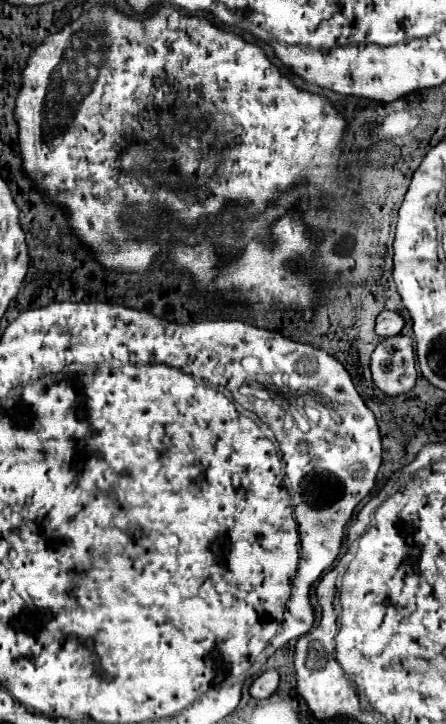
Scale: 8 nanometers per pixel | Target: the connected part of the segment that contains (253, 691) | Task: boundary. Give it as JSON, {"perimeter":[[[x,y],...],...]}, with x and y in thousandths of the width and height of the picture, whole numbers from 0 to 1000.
{"perimeter":[[[592,927],[592,930],[578,932],[578,935],[570,938],[570,943],[561,946],[561,960],[565,960],[570,965],[601,965],[601,963],[619,954],[623,941],[628,941],[623,927]]]}

